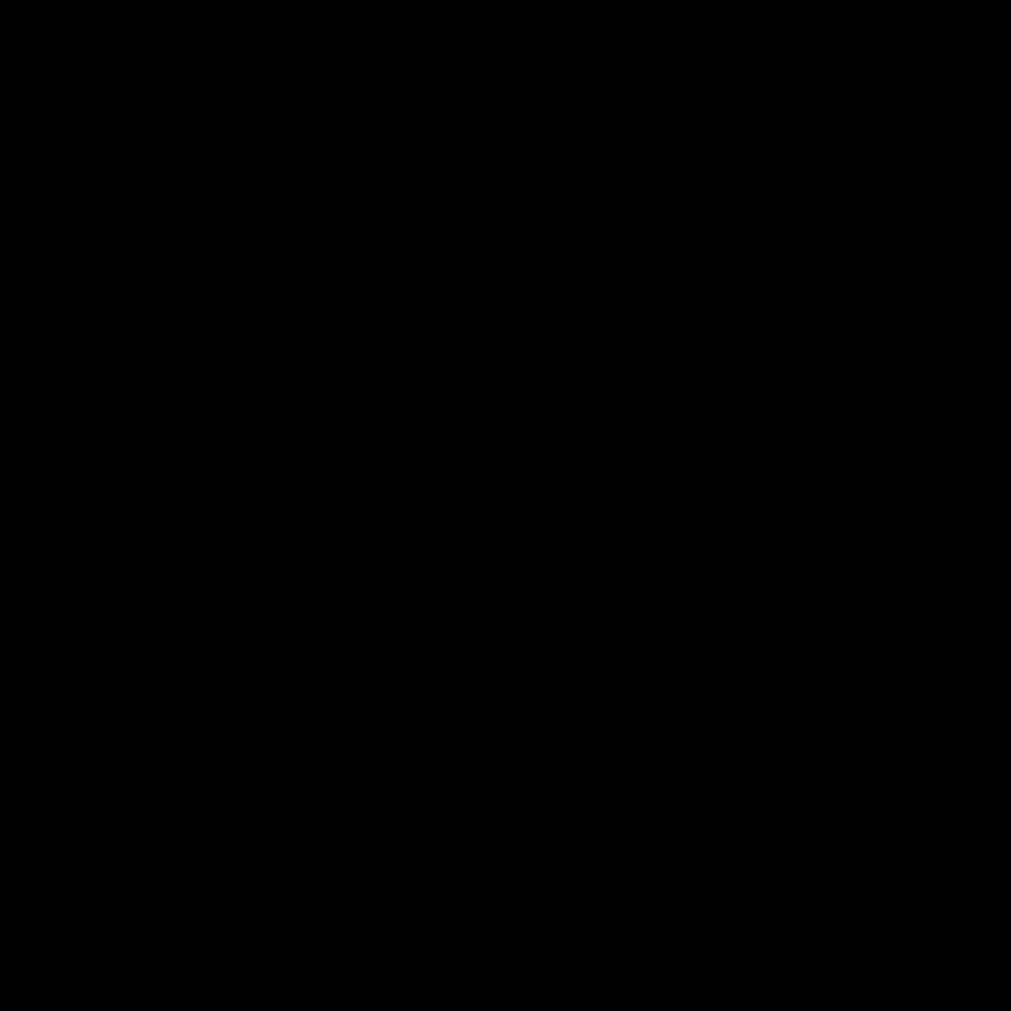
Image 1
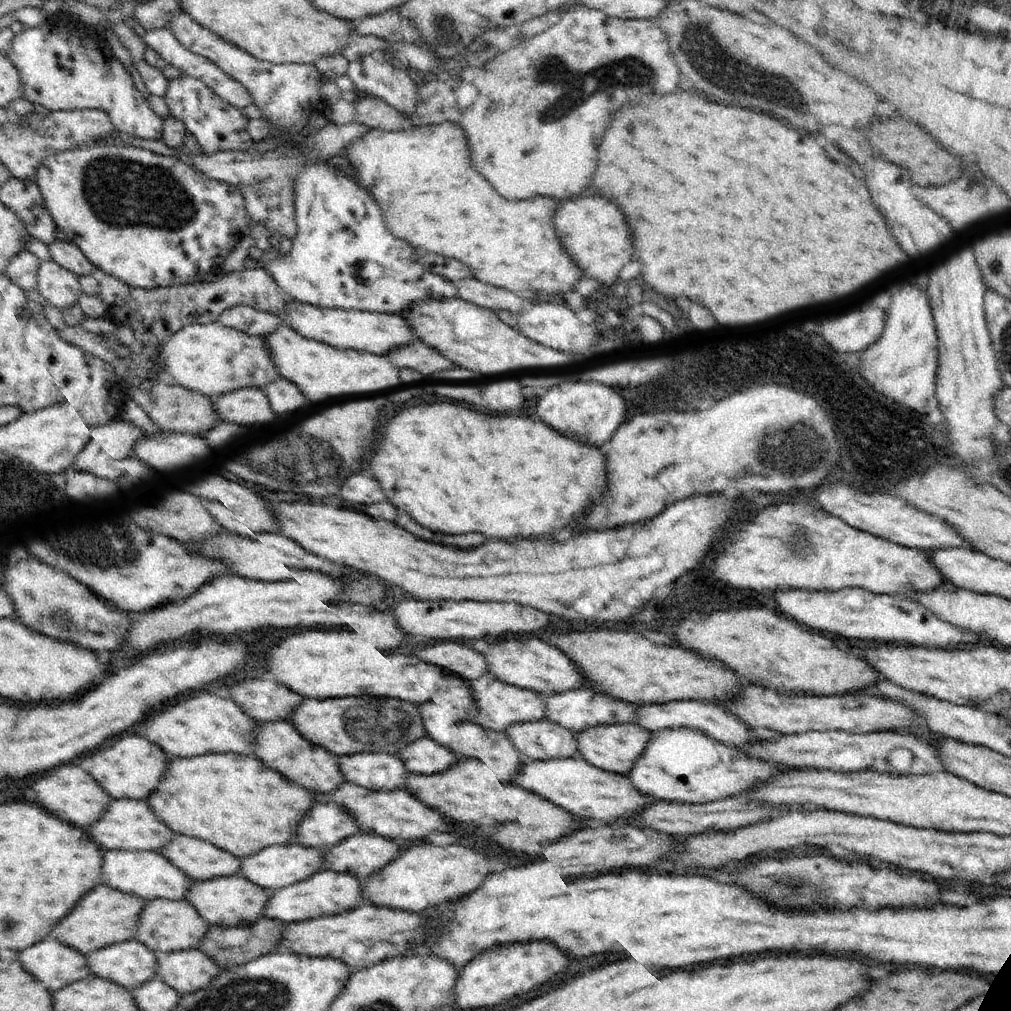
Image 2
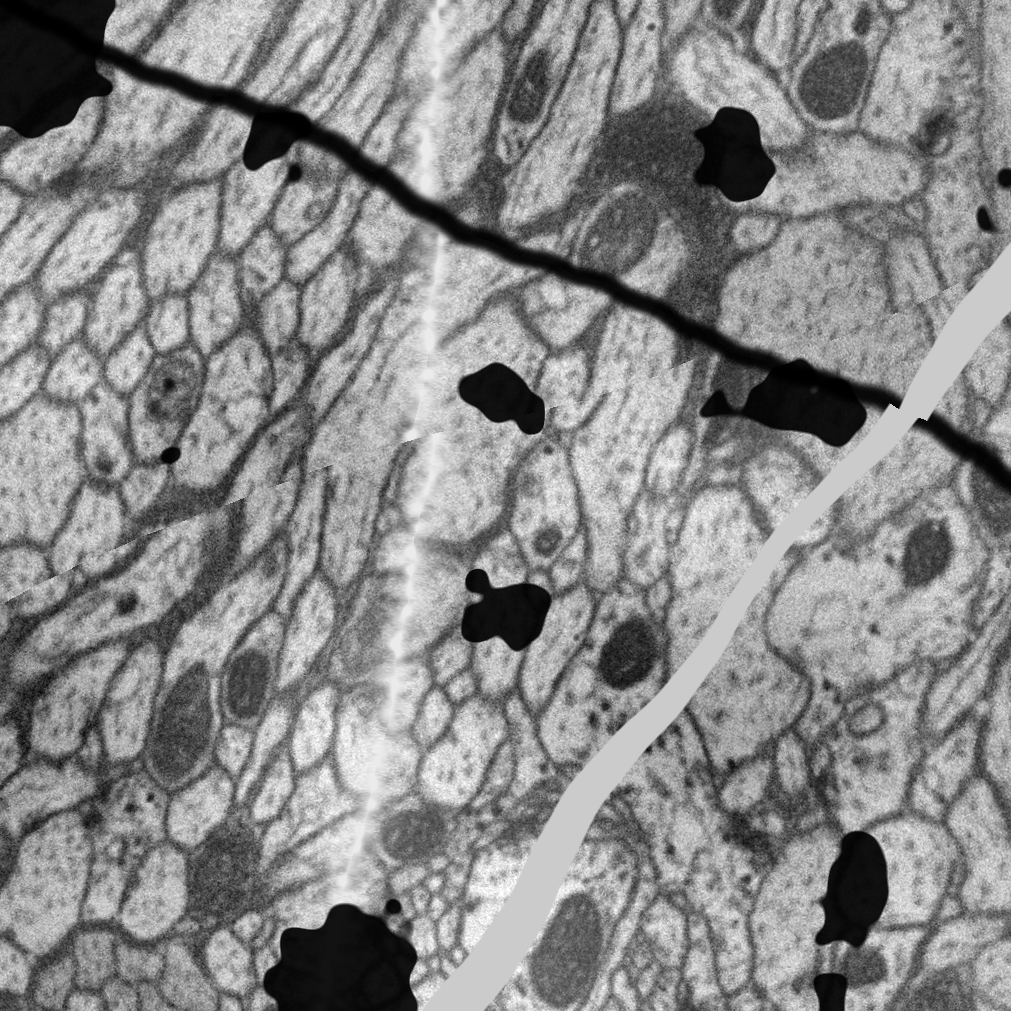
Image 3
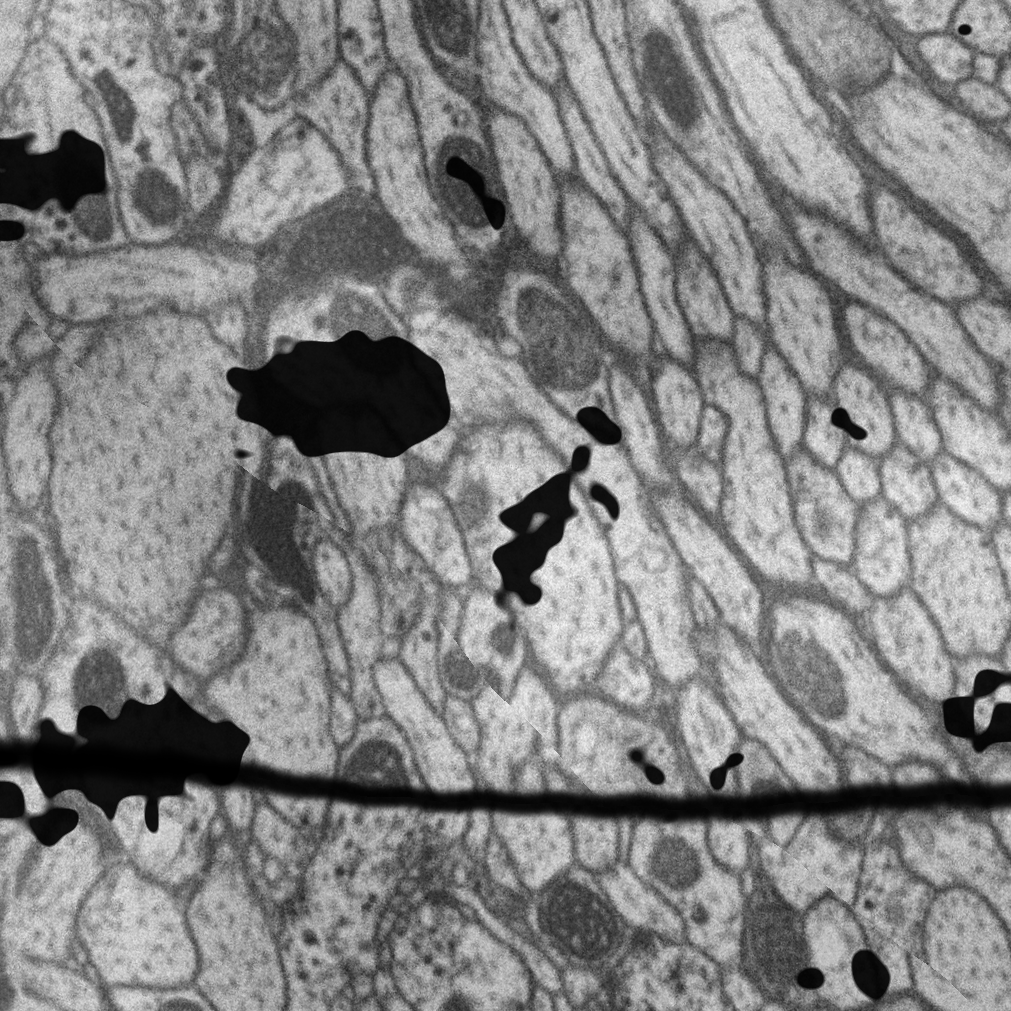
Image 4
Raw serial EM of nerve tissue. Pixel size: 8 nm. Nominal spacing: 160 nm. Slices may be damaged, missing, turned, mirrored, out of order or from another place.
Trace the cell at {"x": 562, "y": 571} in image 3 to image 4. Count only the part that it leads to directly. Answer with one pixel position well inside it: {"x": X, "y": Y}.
{"x": 418, "y": 650}

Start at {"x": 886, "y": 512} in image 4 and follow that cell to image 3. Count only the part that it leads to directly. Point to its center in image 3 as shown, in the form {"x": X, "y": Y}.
{"x": 108, "y": 453}

